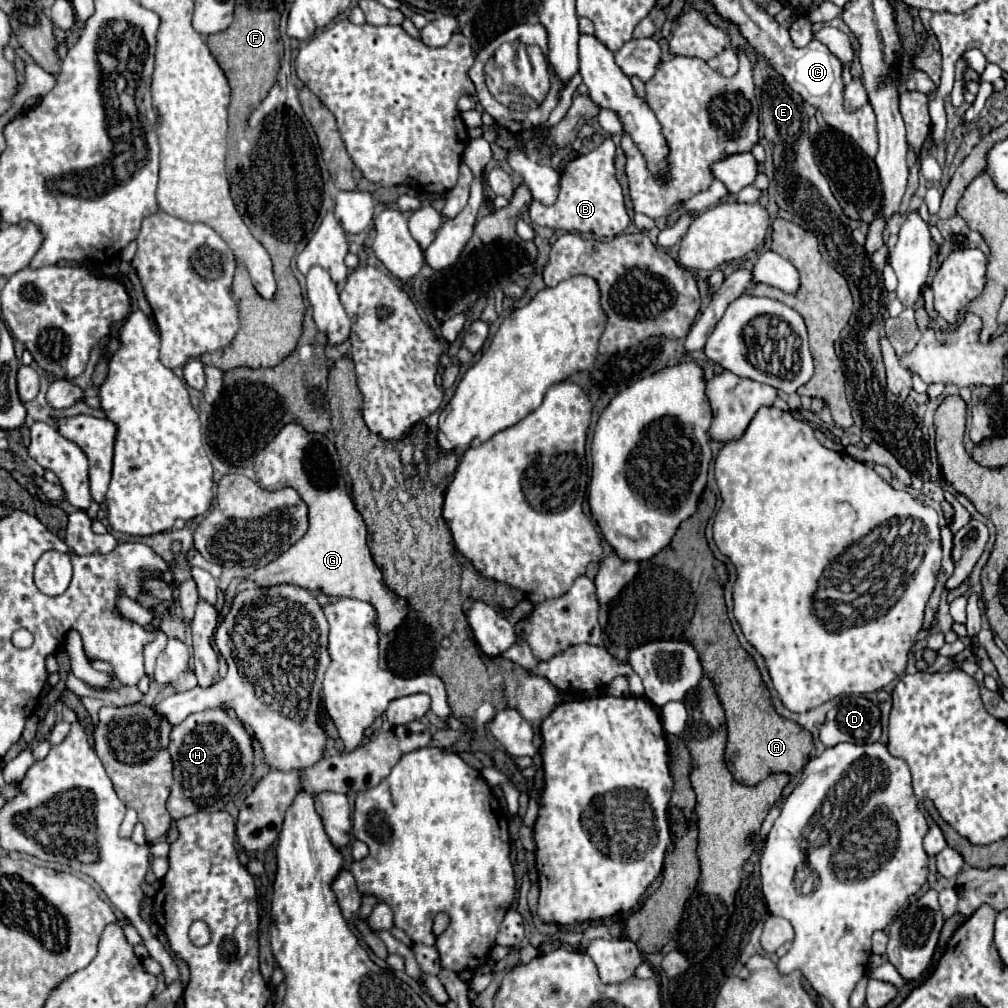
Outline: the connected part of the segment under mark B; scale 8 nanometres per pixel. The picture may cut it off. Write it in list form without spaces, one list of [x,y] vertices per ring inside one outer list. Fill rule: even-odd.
[[[607,137],[597,149],[575,157],[561,175],[561,187],[557,201],[553,205],[543,205],[533,201],[529,207],[529,219],[535,225],[551,227],[557,231],[579,231],[581,235],[595,237],[615,237],[627,229],[631,223],[625,205],[621,185],[615,177],[615,143]]]

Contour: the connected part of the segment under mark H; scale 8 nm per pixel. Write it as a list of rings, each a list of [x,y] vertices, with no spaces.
[[[207,709],[189,715],[171,731],[169,753],[173,757],[175,783],[167,801],[173,819],[187,817],[197,811],[219,811],[243,789],[255,769],[255,747],[251,733],[221,709]]]

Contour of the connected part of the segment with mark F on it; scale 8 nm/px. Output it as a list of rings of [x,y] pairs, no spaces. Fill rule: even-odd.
[[[245,5],[235,7],[235,19],[223,33],[207,35],[207,45],[217,63],[221,65],[225,77],[231,77],[231,105],[229,105],[229,123],[231,123],[231,141],[237,145],[247,129],[247,119],[251,111],[265,99],[273,87],[279,71],[279,13],[275,9],[259,11]],[[243,89],[243,93],[239,93]]]

